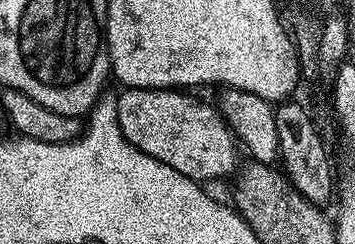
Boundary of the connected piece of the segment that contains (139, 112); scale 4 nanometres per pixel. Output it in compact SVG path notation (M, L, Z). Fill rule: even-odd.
M127 87L117 96L116 102L118 105L118 124L124 133L124 137L132 145L136 145L136 149L140 149L144 153L148 153L148 157L152 157L156 161L164 161L164 165L172 165L172 169L176 169L176 173L182 175L186 181L207 181L206 179L222 179L225 175L233 176L239 170L240 162L238 163L238 151L240 152L239 144L236 142L234 128L226 122L226 118L222 116L222 112L218 110L213 102L201 103L197 99L197 94L187 93L182 89L159 89L157 87Z

